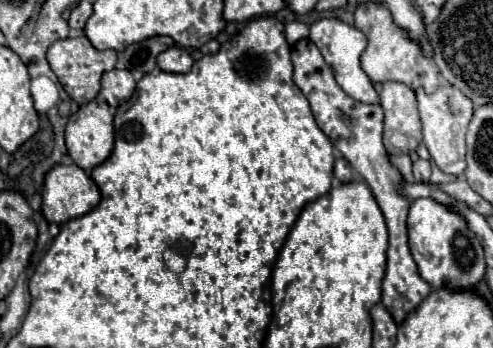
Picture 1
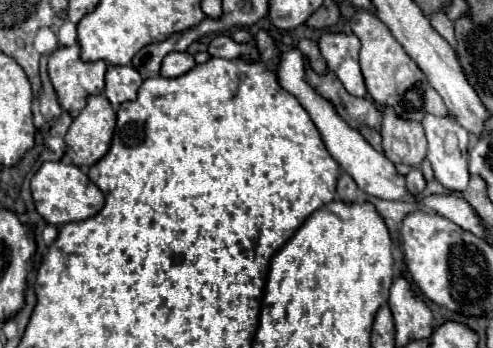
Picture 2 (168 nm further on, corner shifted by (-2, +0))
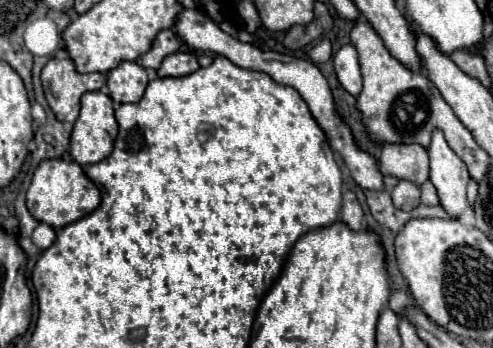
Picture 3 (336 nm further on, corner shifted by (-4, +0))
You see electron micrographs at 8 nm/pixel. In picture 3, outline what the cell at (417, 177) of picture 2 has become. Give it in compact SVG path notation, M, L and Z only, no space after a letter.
M400 180L400 184L392 192L392 202L400 210L412 210L420 204L420 186L408 180Z

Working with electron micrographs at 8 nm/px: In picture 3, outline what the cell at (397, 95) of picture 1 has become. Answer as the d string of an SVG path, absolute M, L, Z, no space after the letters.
M384 144L380 168L386 176L412 180L420 186L428 178L428 150L422 144Z

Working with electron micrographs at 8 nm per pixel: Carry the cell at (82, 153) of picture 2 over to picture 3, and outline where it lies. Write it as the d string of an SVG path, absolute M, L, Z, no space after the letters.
M86 92L82 96L80 116L74 122L74 130L72 130L72 136L70 136L70 154L72 154L72 158L80 166L88 166L88 164L104 160L112 152L116 134L118 134L118 122L114 118L114 106L112 106L110 96L106 96L104 92Z

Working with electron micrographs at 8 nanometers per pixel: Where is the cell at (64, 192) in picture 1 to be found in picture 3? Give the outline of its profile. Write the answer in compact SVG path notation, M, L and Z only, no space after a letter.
M42 160L34 172L32 184L26 194L26 204L30 214L52 228L62 228L72 224L88 214L92 214L100 206L100 192L96 184L84 174L80 164L66 162L66 160Z

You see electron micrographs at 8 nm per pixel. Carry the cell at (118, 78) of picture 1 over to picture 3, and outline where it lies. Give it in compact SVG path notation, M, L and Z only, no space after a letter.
M120 62L106 76L108 76L110 98L118 104L138 102L148 84L146 70L138 62Z

